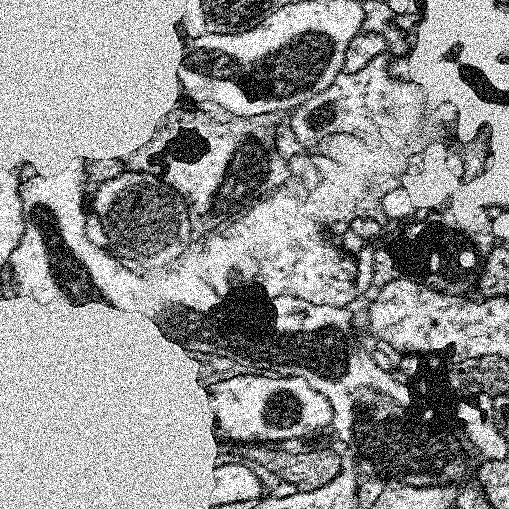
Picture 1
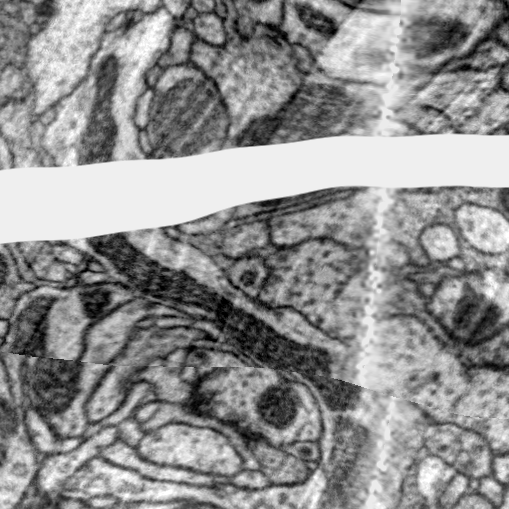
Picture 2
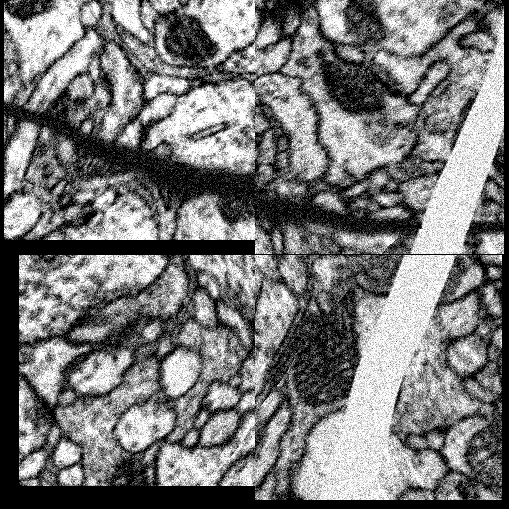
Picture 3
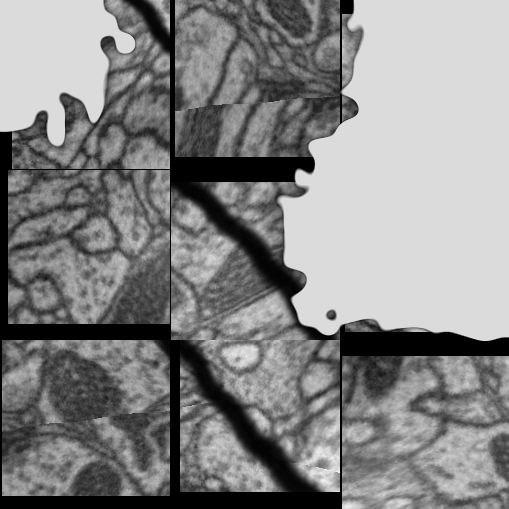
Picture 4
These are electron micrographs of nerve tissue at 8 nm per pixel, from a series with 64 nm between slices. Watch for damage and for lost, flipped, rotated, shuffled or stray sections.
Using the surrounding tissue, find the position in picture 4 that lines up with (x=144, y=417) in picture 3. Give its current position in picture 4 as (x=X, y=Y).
(x=236, y=362)

